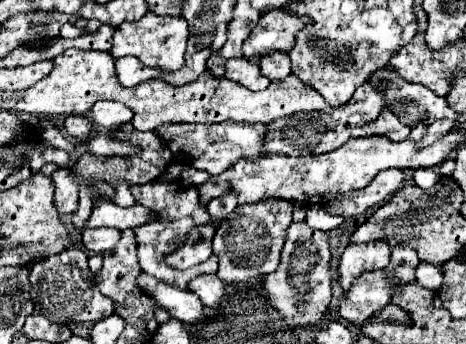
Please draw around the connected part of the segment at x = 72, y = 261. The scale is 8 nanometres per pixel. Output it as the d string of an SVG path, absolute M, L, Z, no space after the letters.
M71 248L57 256L43 258L29 268L29 284L31 284L31 302L35 306L35 314L53 320L55 324L71 324L71 322L99 322L115 312L113 300L99 292L95 282L95 274L91 274L87 266L87 252L79 248Z

